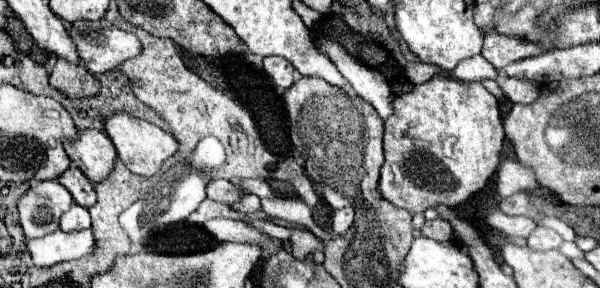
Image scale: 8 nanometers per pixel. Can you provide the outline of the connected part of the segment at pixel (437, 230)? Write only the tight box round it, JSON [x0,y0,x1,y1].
[421,218,455,242]

